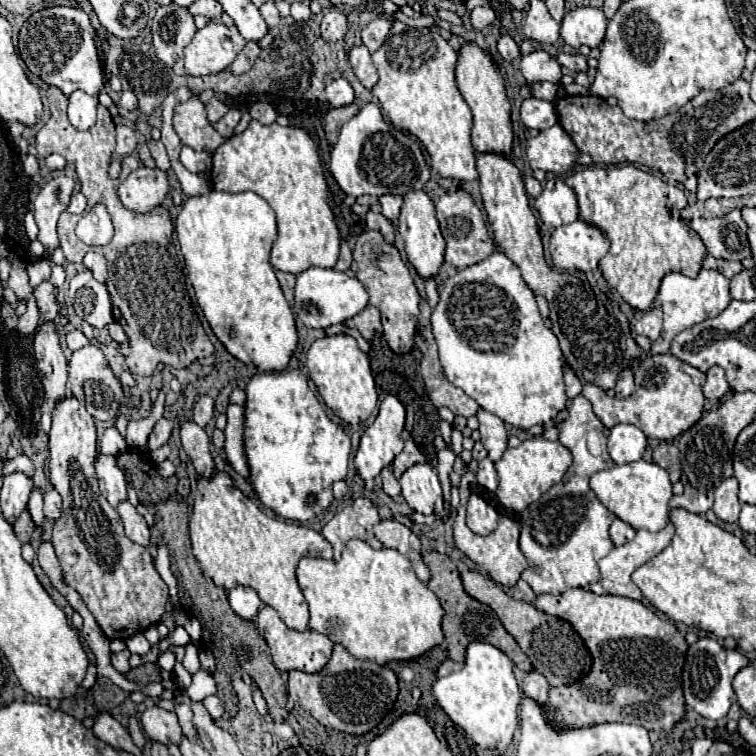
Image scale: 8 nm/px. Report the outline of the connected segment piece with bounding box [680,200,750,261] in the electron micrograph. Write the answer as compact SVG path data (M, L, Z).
M700 200L682 209L680 215L700 235L708 253L732 261L750 257L750 245L746 239L748 227L740 215L740 209L734 209L722 217L702 217L698 203Z

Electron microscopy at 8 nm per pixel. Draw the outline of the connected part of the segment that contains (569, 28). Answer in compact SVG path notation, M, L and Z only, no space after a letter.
M576 7L568 11L562 19L560 37L566 45L578 49L582 45L600 47L606 35L608 19L604 17L602 9L596 7Z

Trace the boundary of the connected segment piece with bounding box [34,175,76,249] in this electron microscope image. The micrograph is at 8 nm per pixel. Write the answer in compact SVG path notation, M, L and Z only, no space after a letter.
M66 175L52 177L38 193L34 203L34 215L38 223L38 241L46 249L58 247L58 235L56 235L56 223L62 211L66 211L70 203L70 195L74 191L74 179Z

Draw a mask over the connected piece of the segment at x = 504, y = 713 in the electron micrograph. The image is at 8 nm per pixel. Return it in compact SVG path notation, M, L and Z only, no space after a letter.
M474 641L468 645L464 669L436 679L434 697L446 715L466 731L466 735L482 749L504 751L518 725L520 689L514 677L512 661L494 645Z

